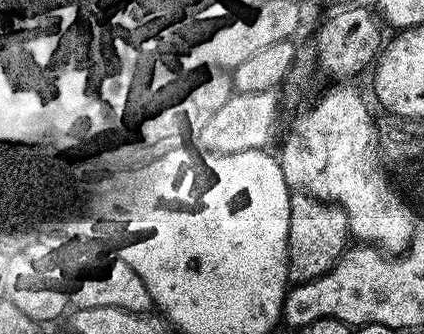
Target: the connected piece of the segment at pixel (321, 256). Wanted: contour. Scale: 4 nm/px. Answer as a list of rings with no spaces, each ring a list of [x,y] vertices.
[[[292,192],[287,236],[287,275],[295,285],[309,284],[330,271],[349,248],[347,216],[339,205]]]

